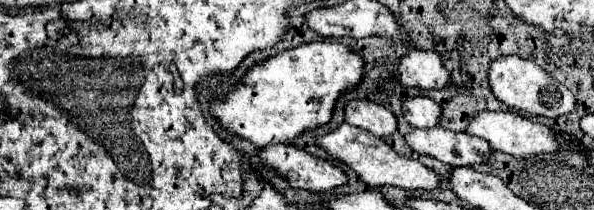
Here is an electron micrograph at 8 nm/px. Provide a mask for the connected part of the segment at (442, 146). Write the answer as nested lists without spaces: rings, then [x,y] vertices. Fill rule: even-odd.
[[[441,127],[413,129],[407,137],[413,151],[435,157],[451,167],[471,167],[475,163],[487,163],[493,149],[481,137],[465,133],[453,133]]]

